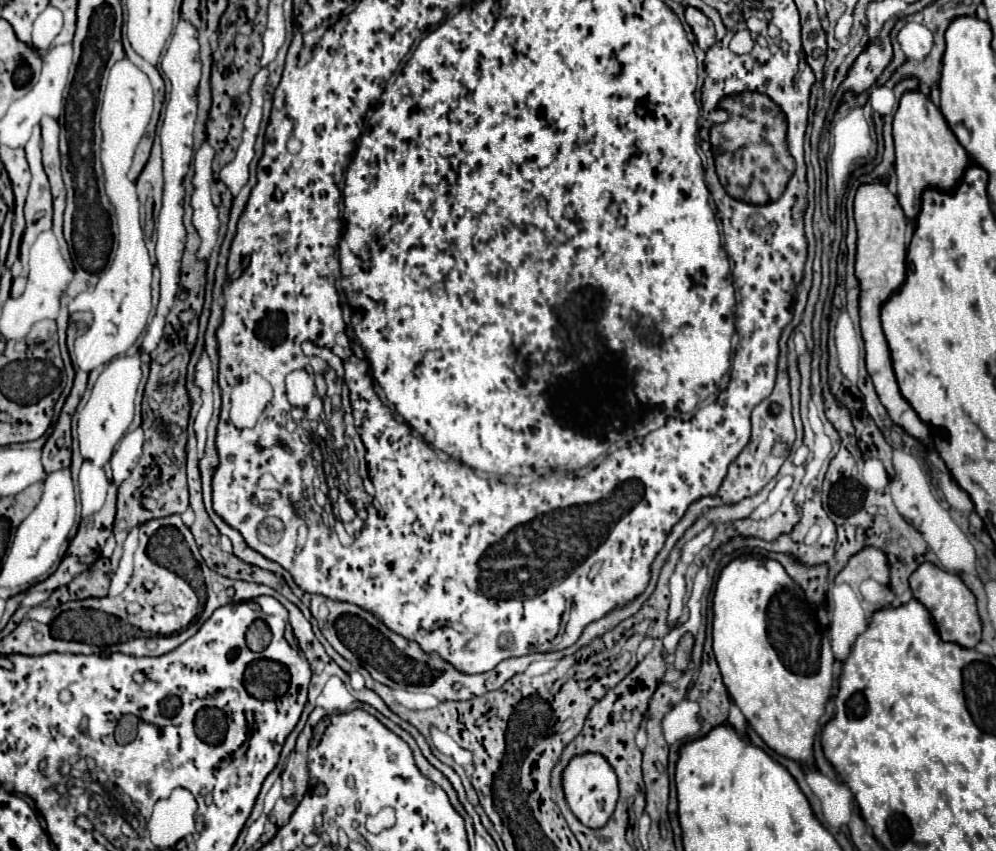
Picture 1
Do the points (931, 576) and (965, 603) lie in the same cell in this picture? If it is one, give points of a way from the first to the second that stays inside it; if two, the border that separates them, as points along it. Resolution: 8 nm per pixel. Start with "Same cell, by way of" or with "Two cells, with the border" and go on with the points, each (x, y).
Same cell, by way of (956, 588)

